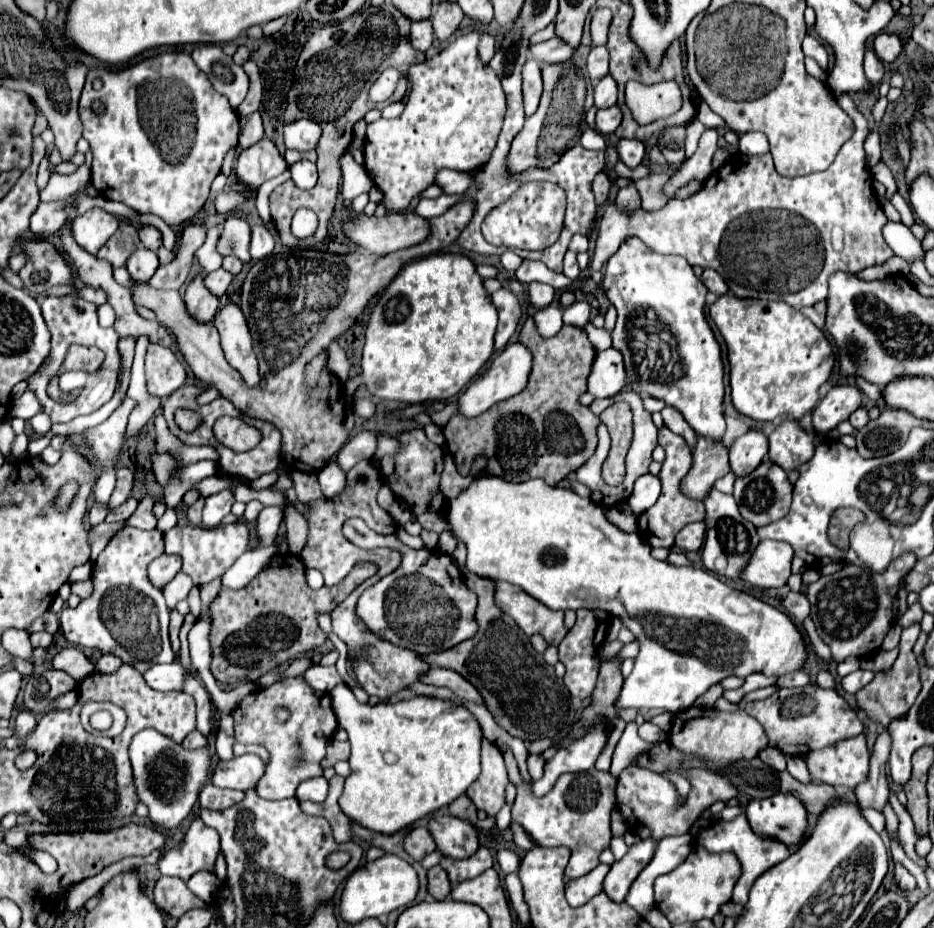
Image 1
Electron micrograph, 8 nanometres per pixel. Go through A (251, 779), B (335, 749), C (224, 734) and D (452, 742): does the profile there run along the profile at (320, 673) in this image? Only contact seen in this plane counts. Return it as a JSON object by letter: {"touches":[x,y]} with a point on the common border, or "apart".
{"A":"apart","B":"apart","C":"apart","D":{"touches":[333,686]}}

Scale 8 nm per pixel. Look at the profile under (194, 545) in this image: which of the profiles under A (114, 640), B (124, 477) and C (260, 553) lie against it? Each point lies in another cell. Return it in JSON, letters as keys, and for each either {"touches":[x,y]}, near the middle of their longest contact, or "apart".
{"A":{"touches":[164,542]},"B":"apart","C":{"touches":[234,561]}}

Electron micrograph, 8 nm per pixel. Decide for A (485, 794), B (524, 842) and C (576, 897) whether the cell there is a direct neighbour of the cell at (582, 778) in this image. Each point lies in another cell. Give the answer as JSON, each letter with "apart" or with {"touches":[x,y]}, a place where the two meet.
{"A":{"touches":[507,773]},"B":{"touches":[526,831]},"C":{"touches":[584,875]}}

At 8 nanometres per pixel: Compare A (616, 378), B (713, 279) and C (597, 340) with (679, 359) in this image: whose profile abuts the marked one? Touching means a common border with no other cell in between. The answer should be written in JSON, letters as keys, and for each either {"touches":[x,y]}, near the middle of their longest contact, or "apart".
{"A":{"touches":[623,362]},"B":{"touches":[704,284]},"C":{"touches":[611,339]}}

